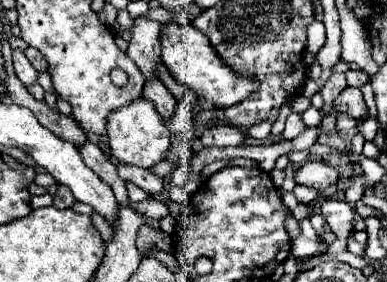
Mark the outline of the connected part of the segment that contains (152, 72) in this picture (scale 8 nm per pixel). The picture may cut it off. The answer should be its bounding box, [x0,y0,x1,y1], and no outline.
[127,16,165,78]

